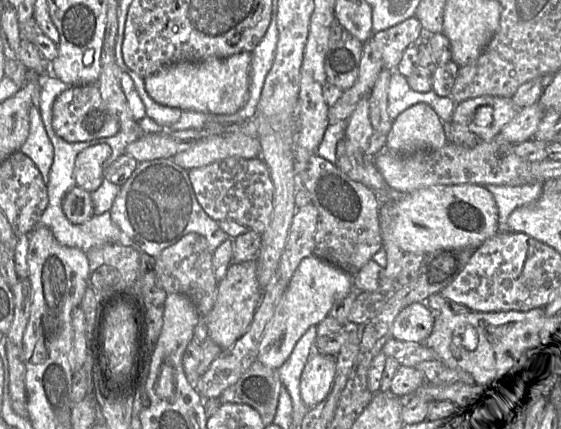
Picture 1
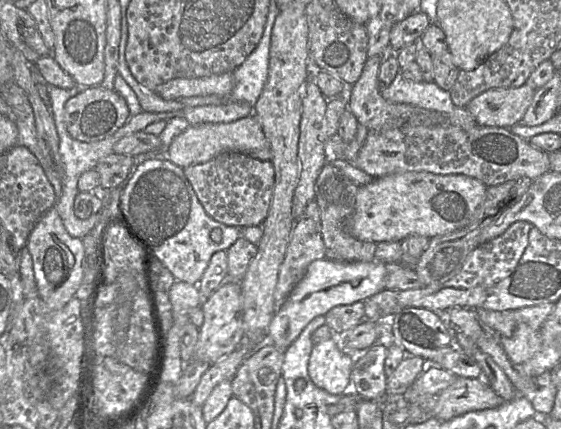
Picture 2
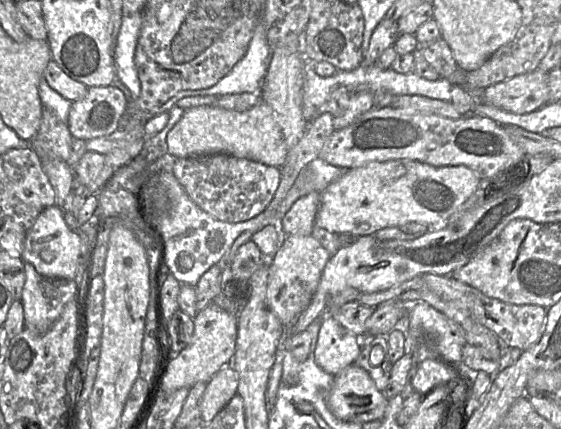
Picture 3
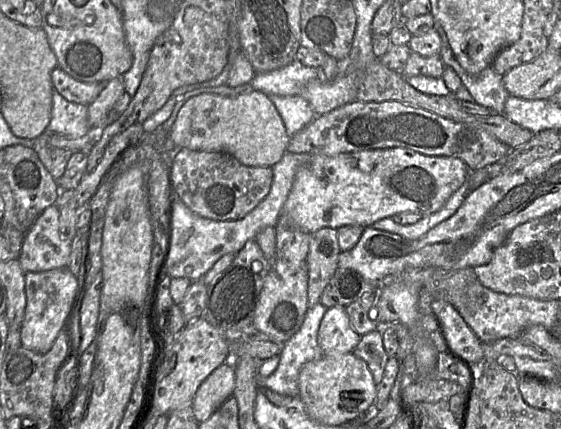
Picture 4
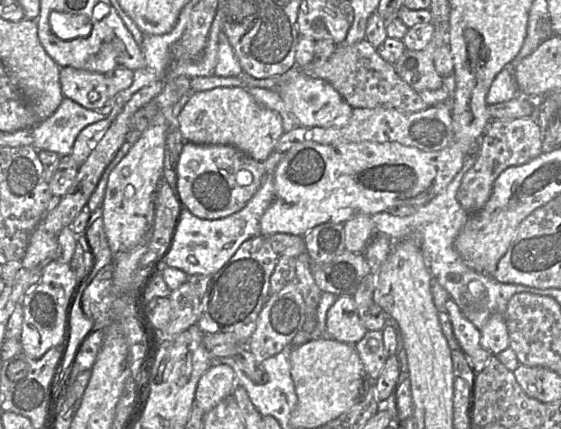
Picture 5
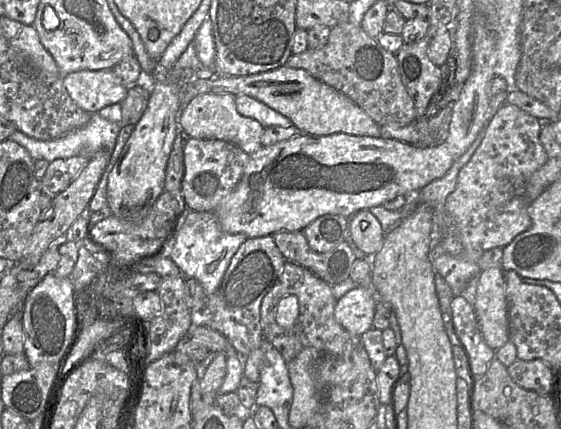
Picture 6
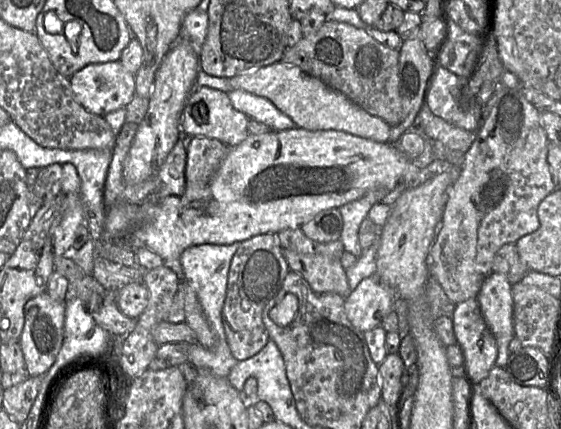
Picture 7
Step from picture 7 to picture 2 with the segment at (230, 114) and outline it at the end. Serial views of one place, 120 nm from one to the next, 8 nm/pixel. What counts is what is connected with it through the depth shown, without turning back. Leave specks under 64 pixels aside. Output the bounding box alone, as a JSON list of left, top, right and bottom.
[166,115,272,168]

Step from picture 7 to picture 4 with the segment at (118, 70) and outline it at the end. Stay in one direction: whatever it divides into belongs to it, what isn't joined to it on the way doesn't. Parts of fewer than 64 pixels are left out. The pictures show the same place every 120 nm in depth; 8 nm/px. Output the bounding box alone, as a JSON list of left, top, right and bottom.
[51,66,100,104]

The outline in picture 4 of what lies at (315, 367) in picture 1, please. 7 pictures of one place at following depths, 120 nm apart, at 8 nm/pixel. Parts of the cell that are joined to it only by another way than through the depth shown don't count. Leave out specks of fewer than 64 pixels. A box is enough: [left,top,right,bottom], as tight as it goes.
[318,306,360,356]

